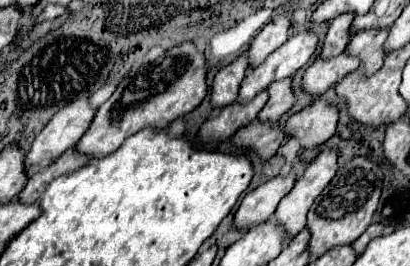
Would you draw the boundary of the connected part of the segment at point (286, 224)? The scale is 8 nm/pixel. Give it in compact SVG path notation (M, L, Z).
M324 147L316 159L306 167L304 175L296 181L292 191L280 201L276 219L286 229L288 237L298 235L306 227L306 213L320 191L330 183L338 171L338 149Z

